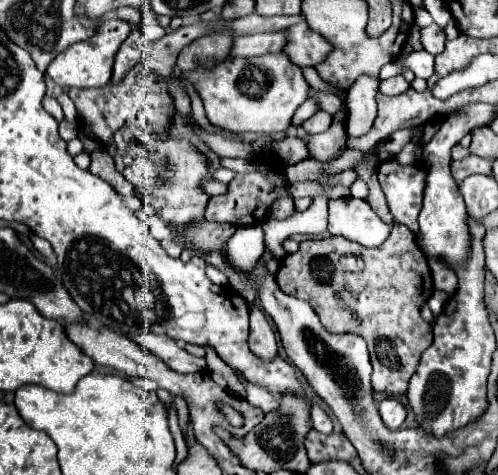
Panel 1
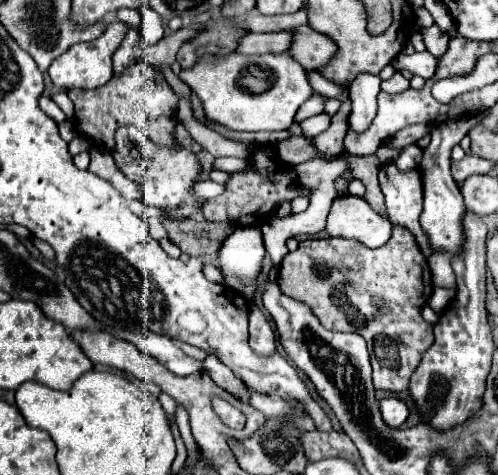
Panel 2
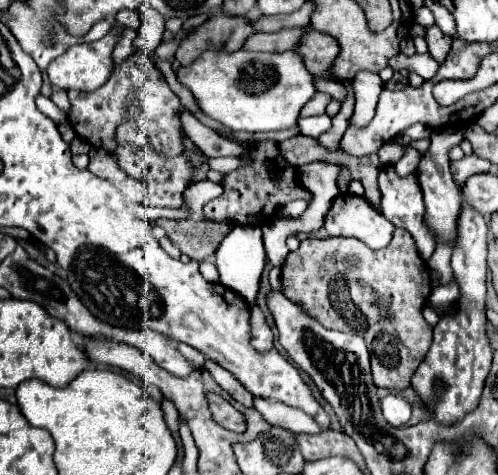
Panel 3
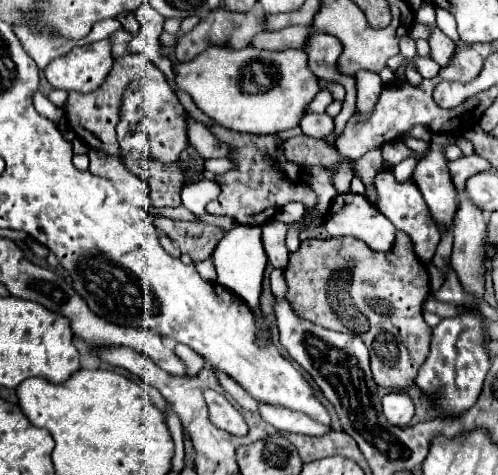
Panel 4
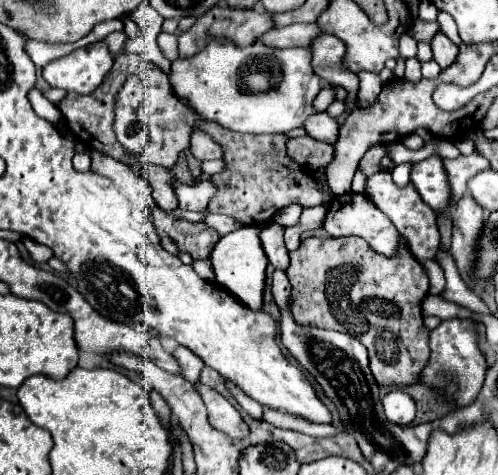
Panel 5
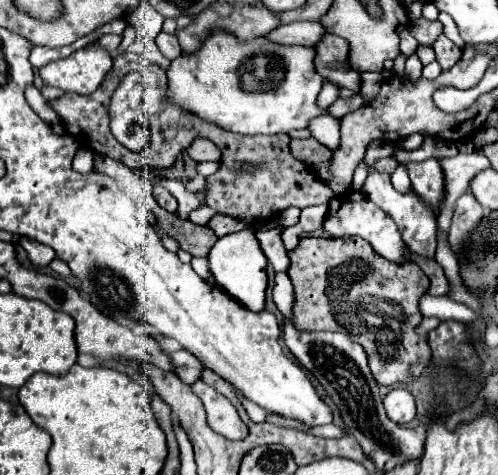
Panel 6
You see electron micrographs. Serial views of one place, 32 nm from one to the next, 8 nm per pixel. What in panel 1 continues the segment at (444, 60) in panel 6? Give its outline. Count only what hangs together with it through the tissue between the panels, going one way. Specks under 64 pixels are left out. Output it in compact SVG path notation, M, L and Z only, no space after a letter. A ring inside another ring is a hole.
M430 24L430 26L420 30L420 42L422 42L426 52L440 54L444 50L444 42L446 42L444 30L438 24Z

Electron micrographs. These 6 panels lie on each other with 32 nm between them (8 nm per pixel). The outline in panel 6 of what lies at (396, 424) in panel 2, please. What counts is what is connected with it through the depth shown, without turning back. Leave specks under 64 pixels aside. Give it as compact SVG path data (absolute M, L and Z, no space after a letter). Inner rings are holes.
M394 388L384 396L384 408L392 422L396 424L408 424L416 416L414 398L404 388Z

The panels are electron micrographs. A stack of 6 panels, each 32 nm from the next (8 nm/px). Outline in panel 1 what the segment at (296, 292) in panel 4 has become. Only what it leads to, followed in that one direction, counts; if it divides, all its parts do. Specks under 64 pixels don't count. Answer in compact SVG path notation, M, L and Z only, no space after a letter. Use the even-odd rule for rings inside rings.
M394 224L388 240L376 248L364 248L340 236L322 240L304 240L296 254L284 256L276 272L276 282L282 292L306 300L318 314L322 326L332 334L358 334L368 342L372 362L372 388L400 396L408 390L408 380L416 372L420 354L432 344L432 326L420 316L420 306L434 294L432 274L426 256L414 240L414 232L404 224Z

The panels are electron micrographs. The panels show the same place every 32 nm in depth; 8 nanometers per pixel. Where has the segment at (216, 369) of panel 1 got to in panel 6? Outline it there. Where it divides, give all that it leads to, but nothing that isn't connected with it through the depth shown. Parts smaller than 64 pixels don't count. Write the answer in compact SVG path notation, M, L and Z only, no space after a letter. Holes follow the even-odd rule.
M238 393L238 396L240 397L240 401L245 408L249 418L256 423L261 423L265 420L266 417L266 411L259 407L257 404L253 403L252 401L245 398L243 395Z

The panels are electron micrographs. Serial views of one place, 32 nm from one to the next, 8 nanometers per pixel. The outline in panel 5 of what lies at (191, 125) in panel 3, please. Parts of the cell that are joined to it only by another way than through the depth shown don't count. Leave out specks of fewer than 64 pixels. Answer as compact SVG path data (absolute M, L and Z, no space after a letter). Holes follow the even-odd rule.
M196 128L196 132L192 132L192 140L190 140L190 150L198 160L212 160L212 158L222 158L222 150L220 146L204 132L200 132Z

